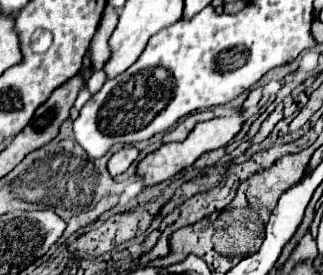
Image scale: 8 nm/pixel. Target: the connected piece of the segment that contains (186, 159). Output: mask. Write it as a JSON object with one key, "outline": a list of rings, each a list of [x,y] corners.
{"outline":[[[233,113],[231,117],[215,117],[211,121],[205,121],[205,123],[197,123],[195,129],[189,133],[189,137],[181,143],[165,143],[161,145],[157,151],[149,153],[145,159],[139,161],[137,165],[137,177],[143,181],[143,187],[149,189],[149,187],[155,187],[159,185],[161,181],[169,181],[171,177],[175,177],[179,171],[191,167],[203,153],[209,153],[213,149],[219,149],[219,147],[225,147],[235,135],[237,131],[241,129],[245,121],[245,115],[243,113]]]}

